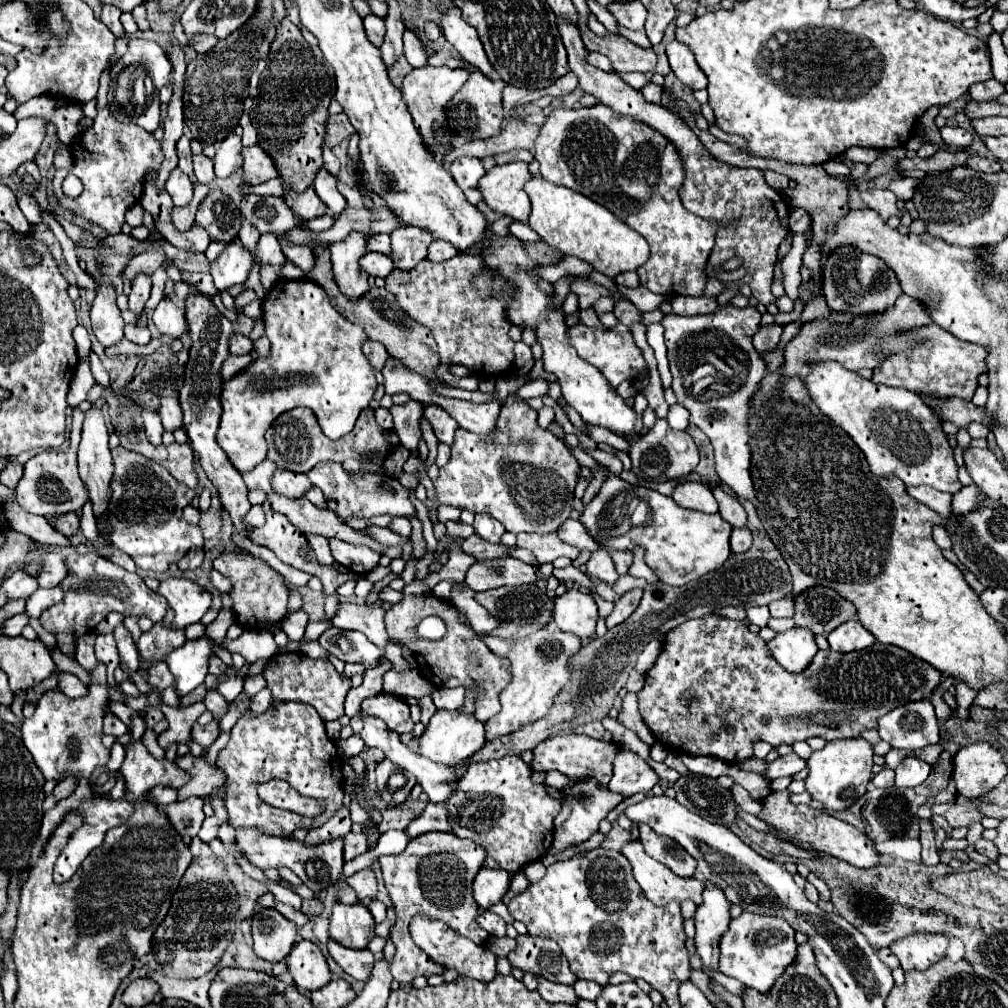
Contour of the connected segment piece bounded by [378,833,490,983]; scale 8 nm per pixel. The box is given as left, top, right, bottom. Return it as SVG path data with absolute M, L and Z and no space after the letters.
M424 833L416 839L410 839L408 847L400 855L384 855L380 857L382 875L390 899L396 911L396 923L392 927L390 939L396 945L396 955L390 965L390 973L398 983L410 983L418 975L440 975L446 967L440 967L412 941L408 933L408 923L416 913L426 913L432 919L442 919L450 927L454 927L460 935L472 939L476 945L488 943L488 933L478 927L476 917L480 915L480 907L472 897L472 881L476 873L482 869L486 859L486 851L474 841L460 839L452 833Z

